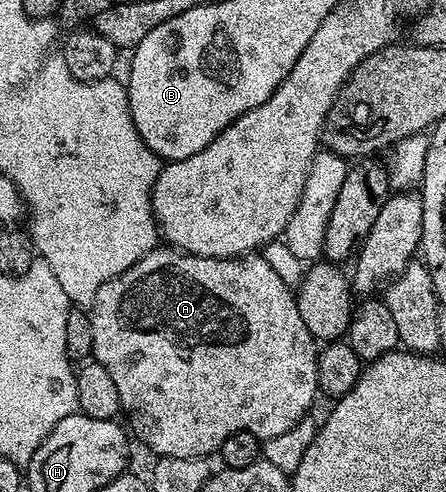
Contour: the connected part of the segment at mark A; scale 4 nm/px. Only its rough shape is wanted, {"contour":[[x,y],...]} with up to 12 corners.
{"contour":[[156,247],[94,364],[159,457],[285,435],[320,346],[262,255]]}

